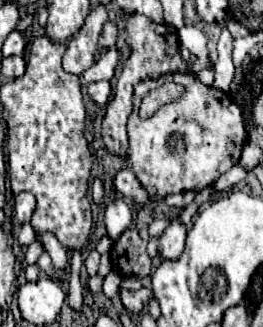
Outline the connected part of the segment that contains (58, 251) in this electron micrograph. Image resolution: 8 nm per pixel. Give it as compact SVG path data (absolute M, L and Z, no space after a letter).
M41 234L41 236L37 236L37 242L43 244L45 252L51 256L53 266L55 266L57 270L65 270L65 268L67 268L69 256L67 256L65 248L59 244L59 240L57 240L53 234Z

